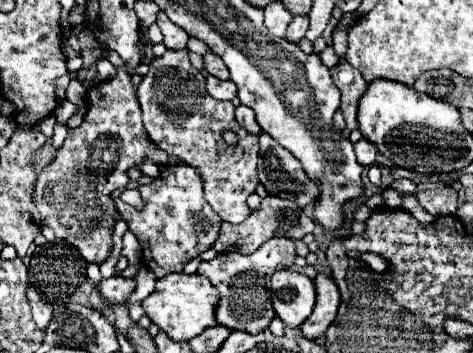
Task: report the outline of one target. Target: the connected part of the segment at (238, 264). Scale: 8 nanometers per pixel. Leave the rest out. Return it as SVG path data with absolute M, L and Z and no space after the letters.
M272 237L252 255L220 253L212 261L202 261L198 267L198 275L208 277L220 293L216 305L216 321L232 331L246 331L250 335L258 335L260 331L268 329L268 325L276 317L270 299L270 277L274 275L274 271L292 267L294 259L294 241L290 241L288 237Z

